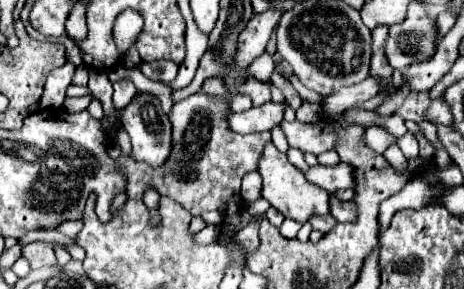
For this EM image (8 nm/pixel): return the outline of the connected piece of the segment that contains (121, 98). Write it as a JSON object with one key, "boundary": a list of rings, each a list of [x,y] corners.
{"boundary":[[[128,80],[116,82],[114,84],[114,106],[116,108],[126,106],[134,98],[134,94],[136,94],[136,88],[134,88],[132,82],[128,82]]]}

